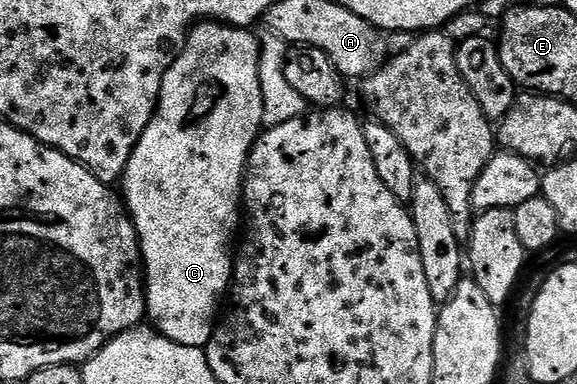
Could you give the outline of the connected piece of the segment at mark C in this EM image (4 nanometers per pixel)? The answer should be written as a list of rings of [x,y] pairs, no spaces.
[[[199,22],[190,29],[184,43],[181,45],[180,51],[174,61],[172,67],[170,67],[164,74],[162,79],[162,89],[158,95],[158,103],[154,109],[154,117],[151,118],[150,124],[144,130],[144,134],[140,138],[140,142],[134,148],[132,158],[128,162],[125,173],[120,181],[121,191],[124,193],[124,203],[130,213],[130,218],[134,222],[134,229],[138,231],[138,242],[142,246],[142,267],[144,269],[144,283],[146,286],[146,316],[148,317],[149,323],[153,325],[155,329],[161,335],[168,337],[172,342],[176,342],[180,346],[188,346],[189,348],[201,348],[205,349],[207,342],[212,338],[214,329],[216,327],[216,317],[219,315],[218,312],[218,299],[225,297],[227,293],[231,291],[232,281],[234,279],[234,261],[236,259],[236,240],[234,244],[234,235],[239,235],[240,232],[240,221],[243,219],[243,198],[242,198],[242,185],[244,183],[244,177],[246,175],[246,165],[250,158],[250,151],[254,148],[254,143],[258,141],[258,137],[264,128],[264,98],[262,97],[262,87],[260,86],[260,66],[258,65],[258,57],[260,55],[260,44],[256,39],[254,40],[253,31],[244,28],[232,28],[228,24],[220,24],[217,22]]]

